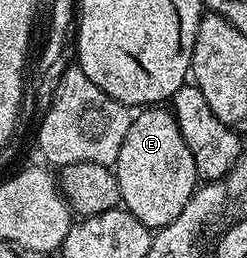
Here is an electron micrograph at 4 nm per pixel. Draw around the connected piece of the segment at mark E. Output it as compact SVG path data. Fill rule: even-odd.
M162 105L139 110L131 118L128 133L124 133L124 145L120 145L120 157L112 170L120 185L121 206L151 229L176 221L180 209L188 205L200 183L192 149L188 149L180 133L174 112Z

